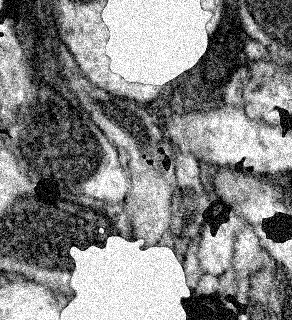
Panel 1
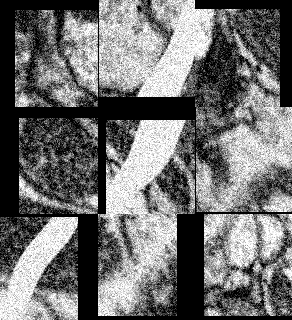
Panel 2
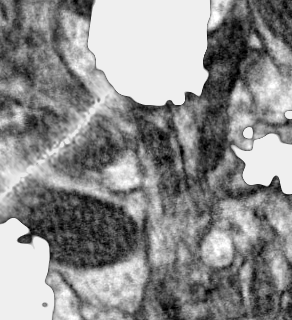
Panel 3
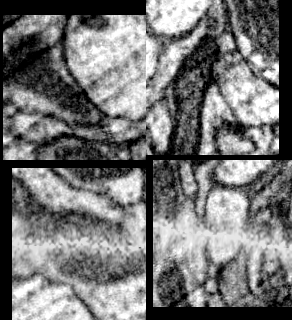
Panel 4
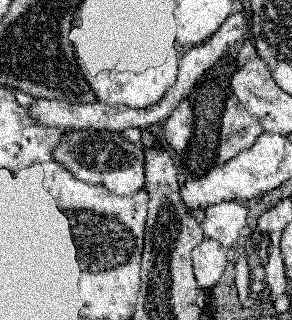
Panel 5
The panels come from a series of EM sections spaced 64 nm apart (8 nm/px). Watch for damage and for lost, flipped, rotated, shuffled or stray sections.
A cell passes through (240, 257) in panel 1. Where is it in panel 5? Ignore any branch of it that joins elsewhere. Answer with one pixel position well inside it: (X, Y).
(225, 221)

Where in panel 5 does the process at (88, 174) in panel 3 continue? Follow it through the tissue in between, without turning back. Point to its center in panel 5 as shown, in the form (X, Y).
(105, 158)

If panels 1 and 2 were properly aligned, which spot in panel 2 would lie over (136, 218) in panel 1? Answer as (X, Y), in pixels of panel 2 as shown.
(126, 227)

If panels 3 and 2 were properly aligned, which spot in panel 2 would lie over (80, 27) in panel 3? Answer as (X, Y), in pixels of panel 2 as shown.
(89, 34)

